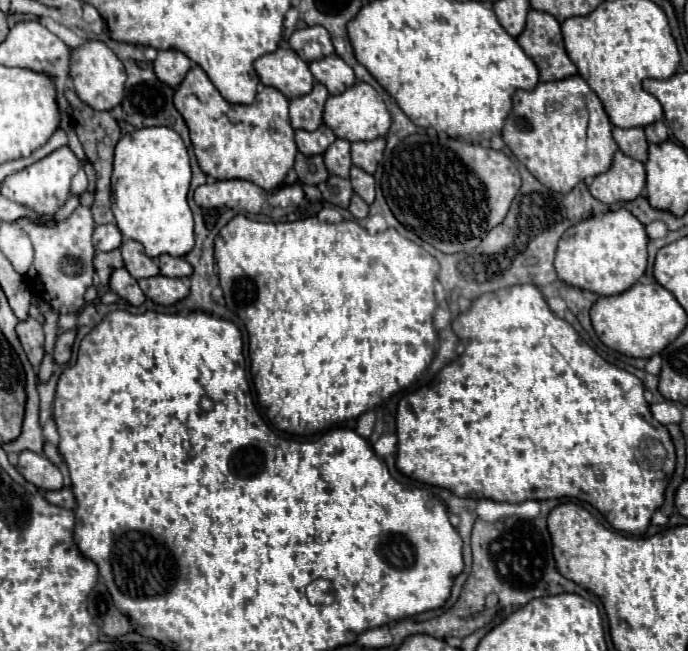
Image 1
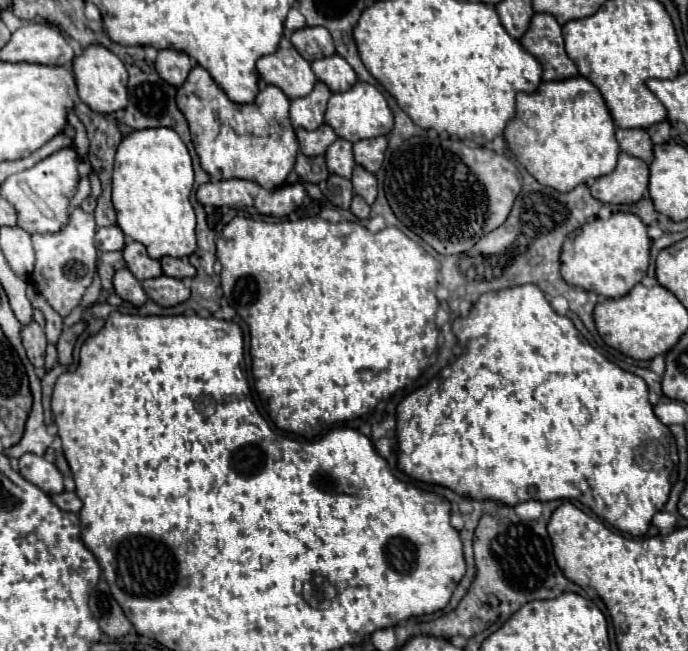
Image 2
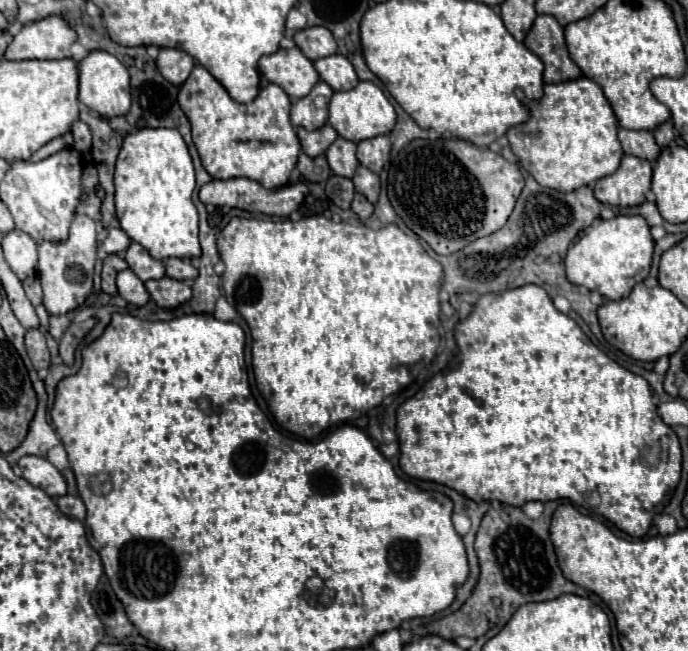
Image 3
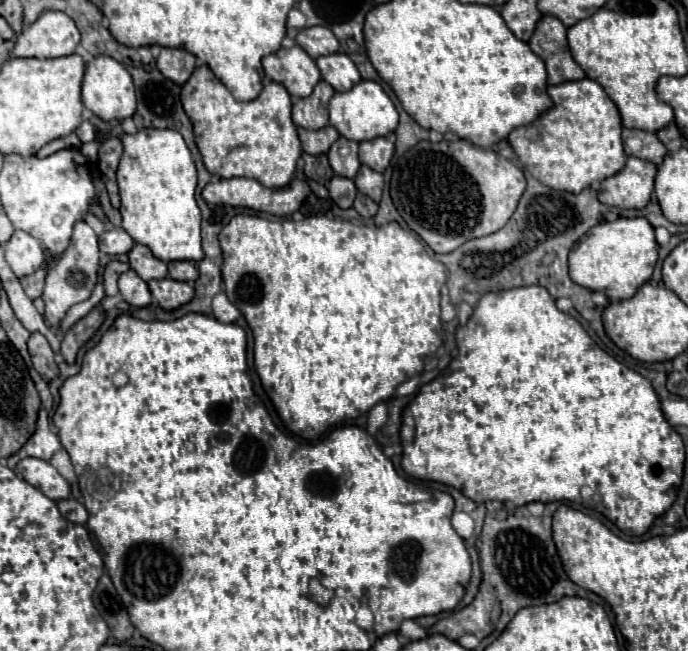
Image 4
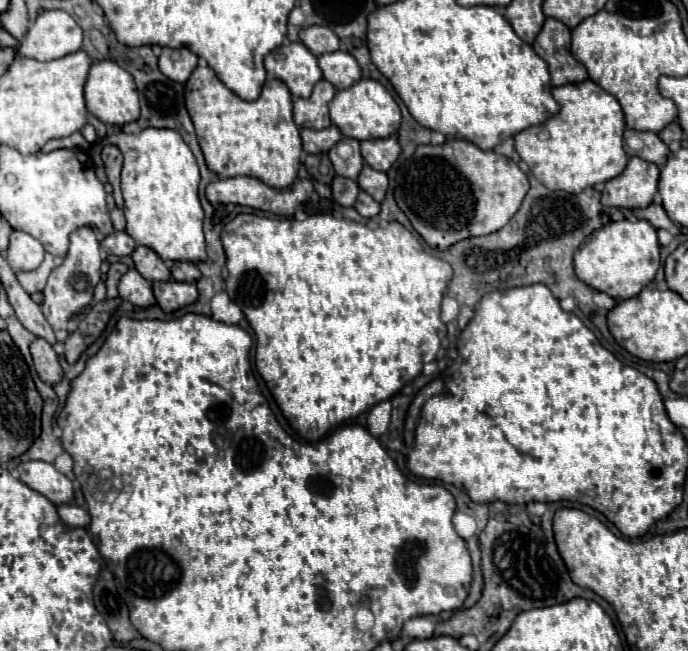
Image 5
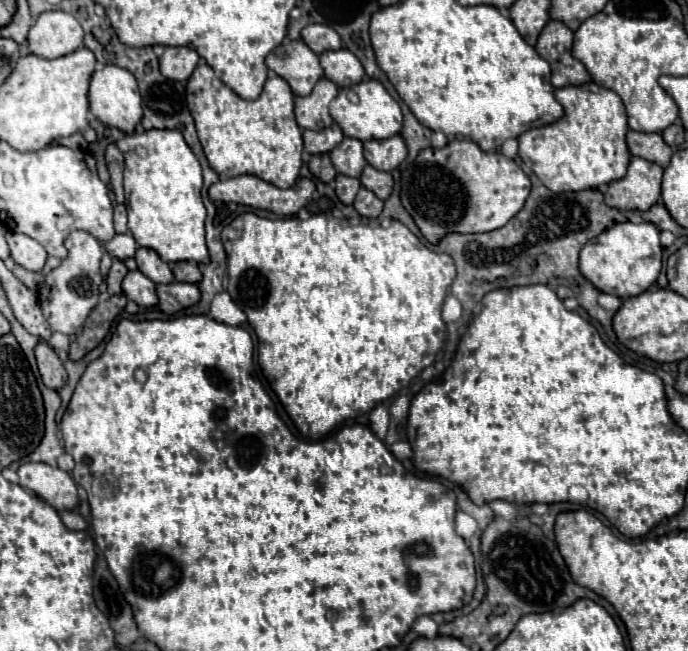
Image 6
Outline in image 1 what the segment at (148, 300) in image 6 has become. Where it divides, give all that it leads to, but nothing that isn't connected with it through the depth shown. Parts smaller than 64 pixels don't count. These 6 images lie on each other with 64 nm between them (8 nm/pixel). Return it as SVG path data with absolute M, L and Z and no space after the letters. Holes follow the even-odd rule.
M118 268L114 270L114 274L110 276L110 290L116 292L122 300L130 302L132 306L140 306L144 304L146 296L144 292L140 290L138 282L130 276L130 272L126 268Z

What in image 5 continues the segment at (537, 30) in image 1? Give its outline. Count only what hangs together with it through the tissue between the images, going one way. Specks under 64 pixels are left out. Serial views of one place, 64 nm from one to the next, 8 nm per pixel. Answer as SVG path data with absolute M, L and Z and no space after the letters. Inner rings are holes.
M546 18L538 38L534 40L534 52L546 60L552 76L552 86L564 86L572 82L588 80L586 68L570 52L572 32L556 18Z

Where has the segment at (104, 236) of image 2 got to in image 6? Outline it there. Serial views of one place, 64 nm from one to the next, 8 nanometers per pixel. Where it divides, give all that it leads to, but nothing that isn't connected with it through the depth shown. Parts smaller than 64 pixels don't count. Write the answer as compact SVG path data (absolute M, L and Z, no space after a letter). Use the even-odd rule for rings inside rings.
M116 234L110 242L106 242L104 246L108 250L108 254L112 258L118 258L118 260L126 260L126 258L134 258L138 246L134 242L134 238L130 234Z

